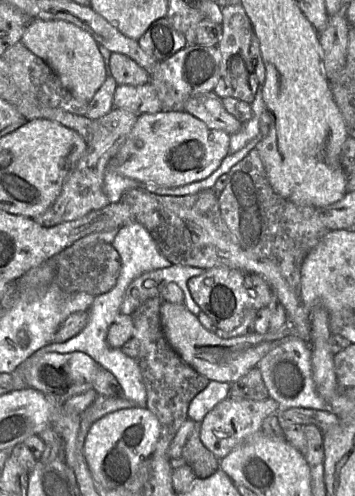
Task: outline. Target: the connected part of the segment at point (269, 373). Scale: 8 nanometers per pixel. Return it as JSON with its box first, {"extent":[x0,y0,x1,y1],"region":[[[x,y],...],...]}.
{"extent":[259,335,329,410],"region":[[[298,335],[289,342],[282,343],[279,355],[271,355],[274,348],[269,350],[259,361],[259,368],[269,397],[275,400],[281,408],[301,407],[315,410],[328,410],[329,404],[316,391],[312,376],[310,344]]]}

